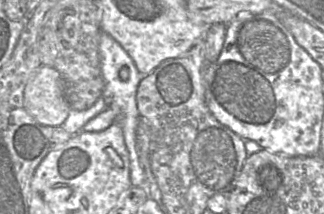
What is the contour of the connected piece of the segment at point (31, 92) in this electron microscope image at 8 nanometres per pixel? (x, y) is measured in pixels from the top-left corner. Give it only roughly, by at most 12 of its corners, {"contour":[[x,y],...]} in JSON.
{"contour":[[41,65],[24,90],[25,110],[60,127],[71,110],[64,80]]}

